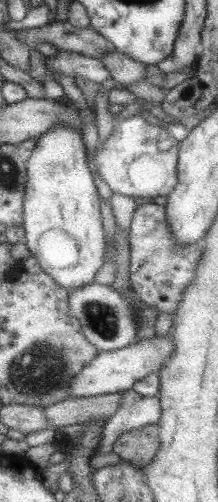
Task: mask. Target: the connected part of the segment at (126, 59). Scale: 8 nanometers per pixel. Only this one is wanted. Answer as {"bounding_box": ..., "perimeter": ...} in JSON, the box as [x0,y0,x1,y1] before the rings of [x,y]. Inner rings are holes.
{"bounding_box":[100,51,146,87],"perimeter":[[[118,51],[110,52],[100,59],[102,64],[110,70],[111,78],[114,78],[116,84],[122,84],[125,87],[145,80],[146,64],[132,60],[127,54]]]}

